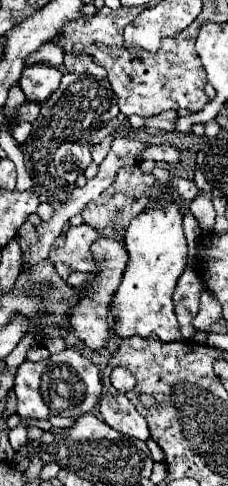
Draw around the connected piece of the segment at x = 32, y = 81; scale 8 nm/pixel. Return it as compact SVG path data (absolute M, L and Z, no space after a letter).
M33 65L23 69L19 85L27 99L35 103L45 103L47 97L51 97L51 93L55 93L55 89L59 87L59 81L61 81L59 69L47 65Z

